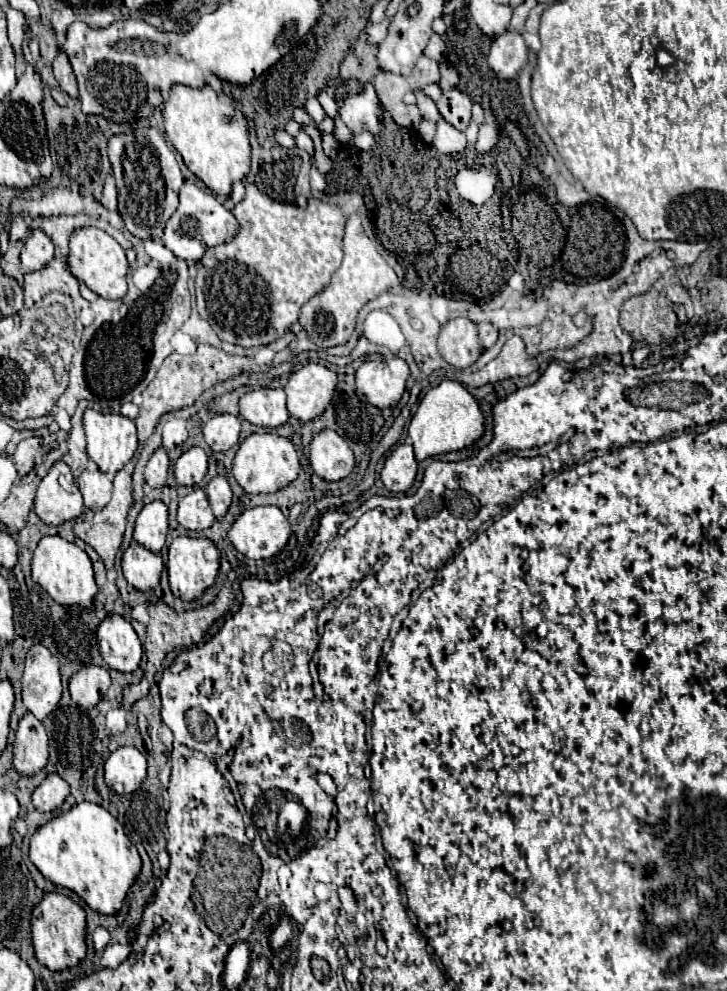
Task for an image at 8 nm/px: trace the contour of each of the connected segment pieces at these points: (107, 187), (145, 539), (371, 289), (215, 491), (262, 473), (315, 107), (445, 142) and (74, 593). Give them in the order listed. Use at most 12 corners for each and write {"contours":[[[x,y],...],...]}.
{"contours":[[[110,174],[104,182],[102,204],[116,210],[116,182]],[[146,504],[134,540],[160,552],[168,534],[168,506]],[[358,214],[344,260],[300,324],[318,348],[346,344],[358,310],[398,284]],[[214,476],[206,494],[216,518],[232,502],[232,488],[224,476]],[[254,432],[232,464],[248,494],[296,480],[300,458],[290,438]],[[308,98],[304,112],[320,124],[324,110],[316,98]],[[444,118],[432,146],[440,154],[462,152],[466,136]],[[60,536],[38,542],[32,578],[62,606],[98,590],[88,554]]]}

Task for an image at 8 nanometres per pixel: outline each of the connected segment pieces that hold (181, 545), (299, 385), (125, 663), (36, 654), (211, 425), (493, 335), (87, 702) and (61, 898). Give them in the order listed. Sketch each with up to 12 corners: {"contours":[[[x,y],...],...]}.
{"contours":[[[172,540],[174,596],[196,600],[214,584],[220,554],[212,540]],[[306,364],[284,392],[290,416],[306,422],[324,412],[336,372]],[[108,614],[98,628],[104,662],[134,672],[142,644],[132,624]],[[42,644],[26,654],[24,706],[44,720],[60,702],[58,658]],[[218,414],[204,426],[214,452],[230,450],[240,436],[240,418]],[[490,322],[478,324],[482,348],[494,346],[498,330]],[[96,664],[82,666],[70,678],[70,696],[86,710],[108,688],[110,674]],[[46,892],[34,906],[38,962],[66,970],[86,956],[86,914]]]}

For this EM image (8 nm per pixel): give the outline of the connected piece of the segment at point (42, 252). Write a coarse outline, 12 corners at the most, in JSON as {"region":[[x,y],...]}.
{"region":[[30,230],[20,254],[22,272],[40,270],[54,256],[52,238]]}

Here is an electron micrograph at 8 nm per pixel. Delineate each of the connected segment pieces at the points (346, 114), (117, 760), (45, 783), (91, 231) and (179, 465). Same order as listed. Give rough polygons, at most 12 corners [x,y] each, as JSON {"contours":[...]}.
{"contours":[[[368,84],[344,98],[340,116],[378,134],[380,102]],[[134,746],[112,752],[106,784],[130,794],[146,778],[146,758]],[[52,772],[32,792],[38,812],[62,806],[68,782]],[[104,230],[70,234],[68,270],[102,298],[124,298],[128,260]],[[192,446],[174,464],[176,482],[194,486],[204,478],[208,456]]]}

